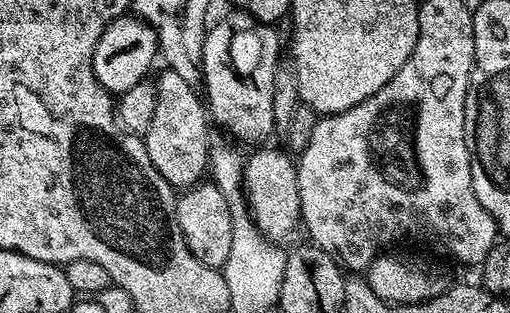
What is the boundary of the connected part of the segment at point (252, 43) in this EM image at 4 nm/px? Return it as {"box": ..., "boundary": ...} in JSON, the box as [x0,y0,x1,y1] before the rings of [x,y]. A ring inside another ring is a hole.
{"box":[200,23,280,143],"boundary":[[[270,23],[249,24],[238,25],[235,29],[230,25],[209,26],[206,42],[200,47],[200,58],[206,64],[202,69],[202,81],[206,84],[204,101],[213,124],[227,129],[222,131],[231,138],[262,143],[269,133],[275,132],[272,91],[274,73],[280,64],[278,33]],[[218,65],[226,65],[226,69]]]}

